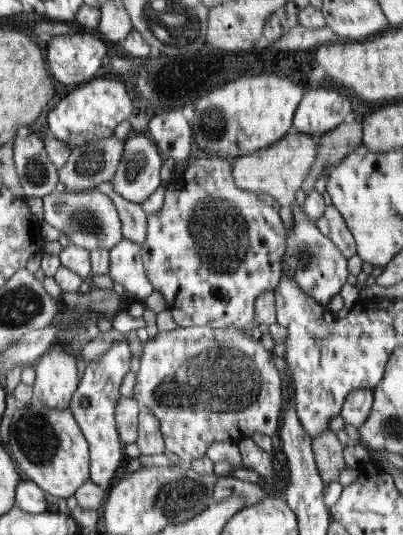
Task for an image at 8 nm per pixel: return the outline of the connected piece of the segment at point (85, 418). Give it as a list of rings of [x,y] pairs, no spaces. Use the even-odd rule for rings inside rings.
[[[128,341],[111,343],[105,353],[87,363],[70,400],[69,409],[87,439],[90,450],[90,481],[101,487],[103,491],[110,490],[117,470],[126,460],[125,444],[117,432],[115,413],[121,397],[121,385],[124,378],[131,375],[131,356],[131,346]],[[81,400],[87,400],[89,406],[82,406]]]

